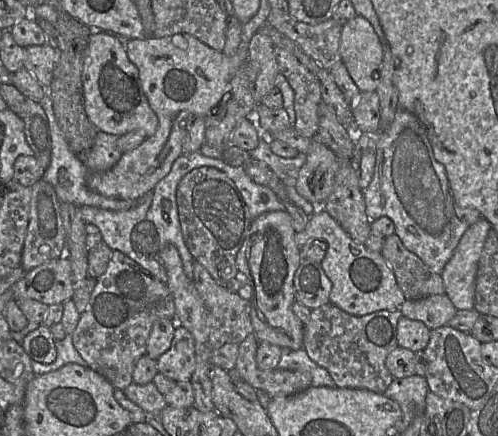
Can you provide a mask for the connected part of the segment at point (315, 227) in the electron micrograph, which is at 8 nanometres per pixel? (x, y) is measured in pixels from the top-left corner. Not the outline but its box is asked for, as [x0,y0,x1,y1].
[294,206,405,316]

